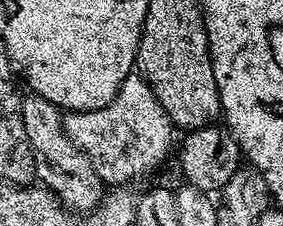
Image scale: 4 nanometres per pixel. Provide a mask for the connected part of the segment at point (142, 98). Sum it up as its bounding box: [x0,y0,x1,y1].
[61,72,173,187]

